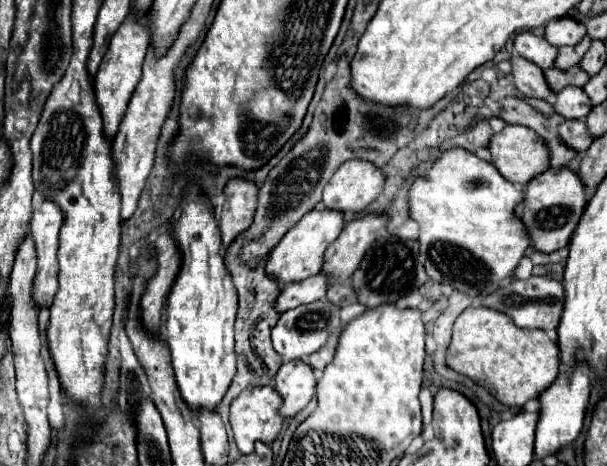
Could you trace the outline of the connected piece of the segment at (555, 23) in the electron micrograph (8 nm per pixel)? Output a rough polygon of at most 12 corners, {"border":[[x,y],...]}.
{"border":[[571,16],[551,20],[545,38],[561,48],[585,36],[585,24]]}

